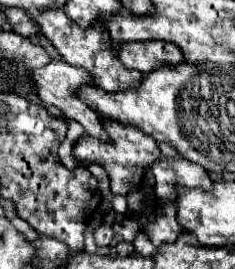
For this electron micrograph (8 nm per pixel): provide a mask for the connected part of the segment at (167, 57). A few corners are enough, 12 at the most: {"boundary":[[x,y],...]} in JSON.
{"boundary":[[164,41],[122,43],[118,59],[148,73],[162,63],[184,61],[176,45]]}

